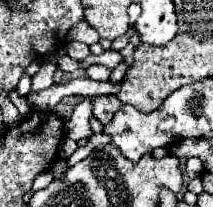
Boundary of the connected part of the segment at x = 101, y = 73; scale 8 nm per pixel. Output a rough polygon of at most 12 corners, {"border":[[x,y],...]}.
{"border":[[90,65],[90,79],[108,81],[110,71],[104,65]]}

